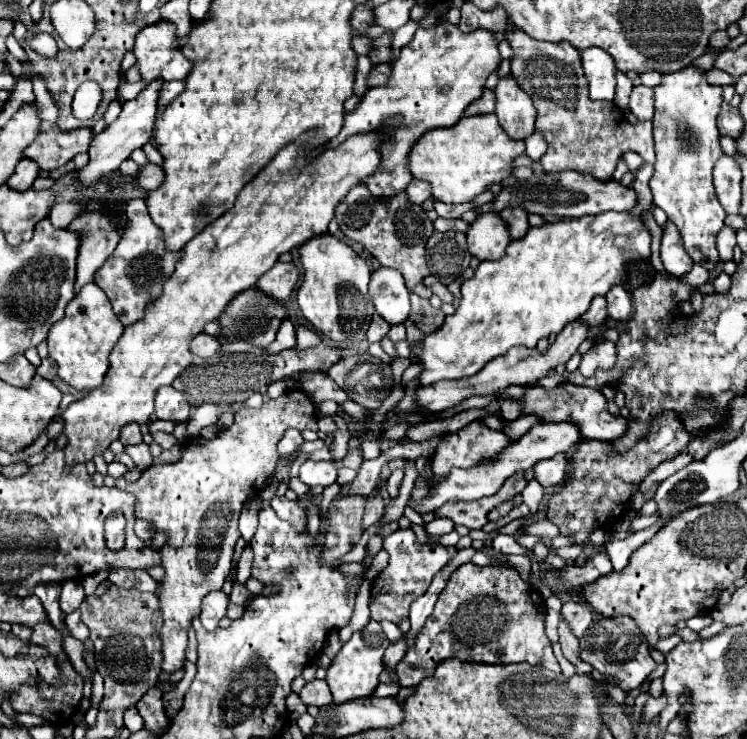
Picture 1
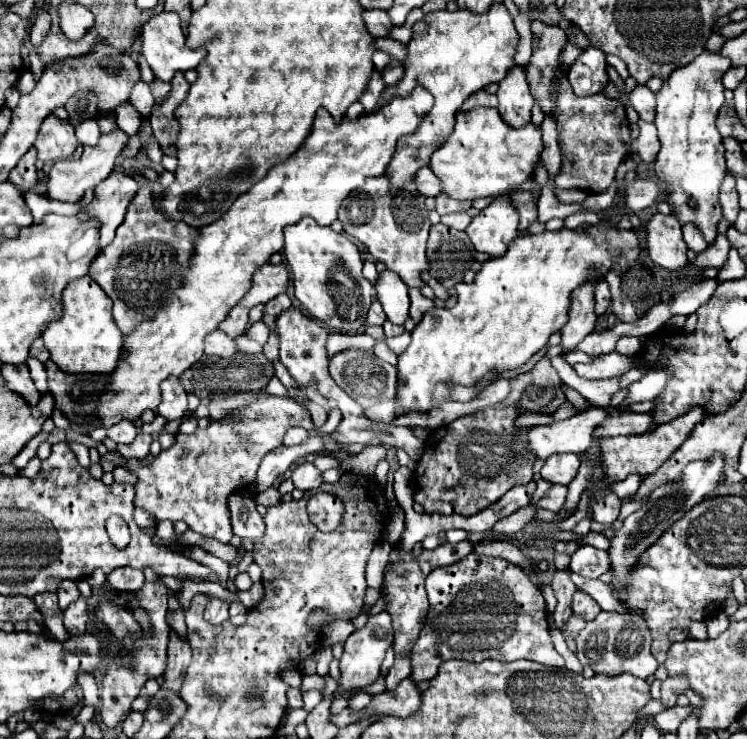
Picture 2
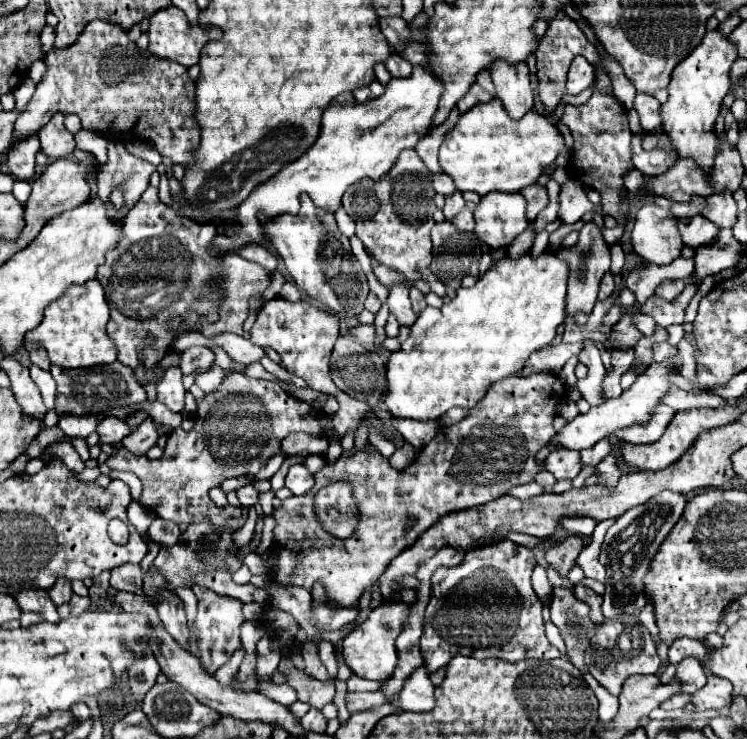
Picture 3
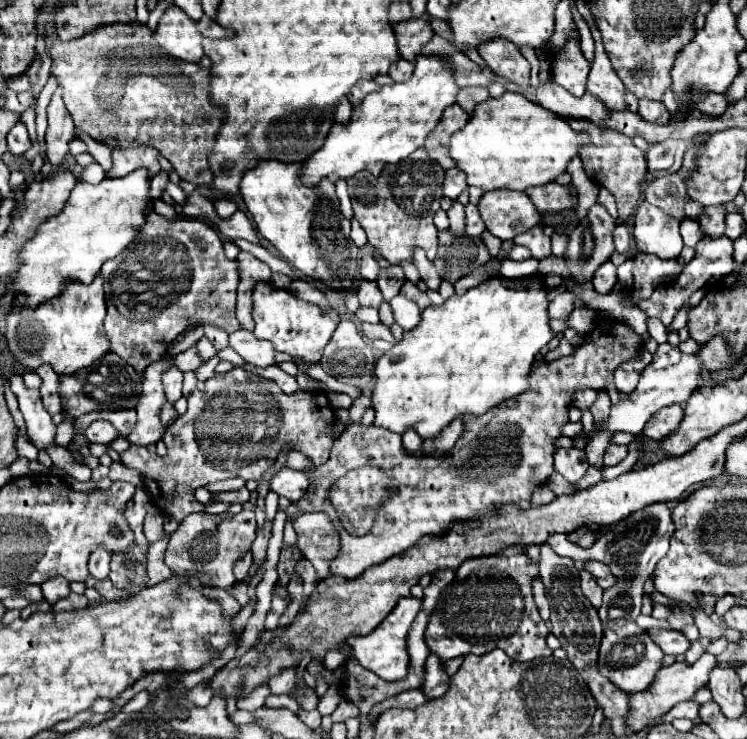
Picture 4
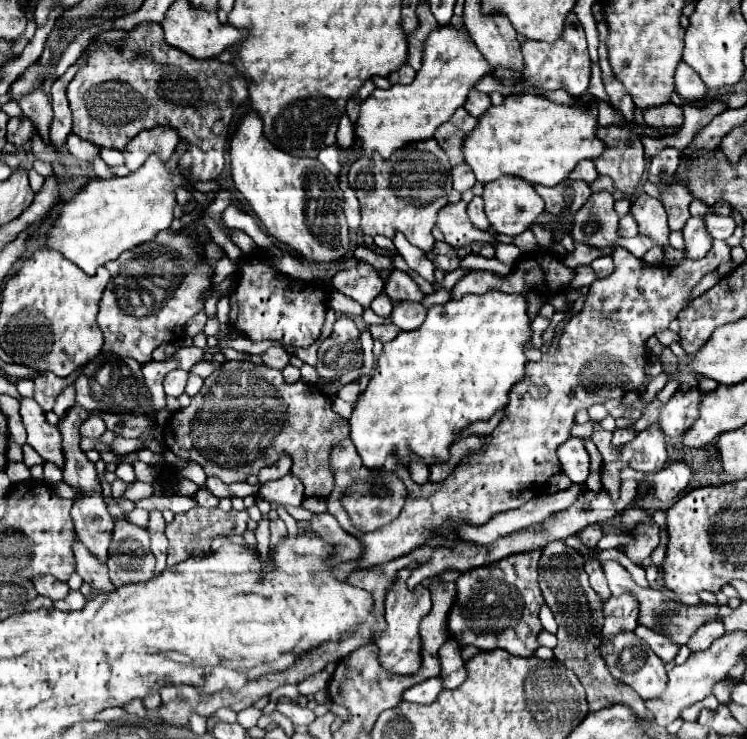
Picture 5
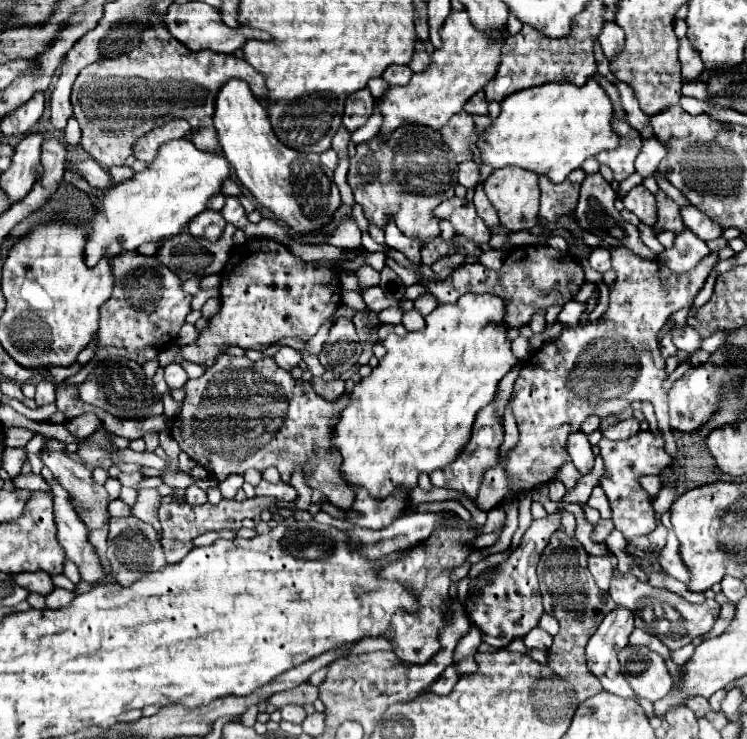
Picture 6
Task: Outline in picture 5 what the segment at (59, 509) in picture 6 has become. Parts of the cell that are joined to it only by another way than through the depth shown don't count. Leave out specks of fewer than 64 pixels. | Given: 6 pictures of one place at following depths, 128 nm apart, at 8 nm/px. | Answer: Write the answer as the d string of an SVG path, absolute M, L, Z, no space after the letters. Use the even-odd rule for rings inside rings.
M45 463L43 466L44 481L49 484L55 484L62 481L62 470L55 464ZM78 540L72 544L72 552L76 558L76 572L94 588L94 592L114 590L106 562L102 562L98 556L92 556L92 552L88 552L88 548L84 548L84 544L80 544Z

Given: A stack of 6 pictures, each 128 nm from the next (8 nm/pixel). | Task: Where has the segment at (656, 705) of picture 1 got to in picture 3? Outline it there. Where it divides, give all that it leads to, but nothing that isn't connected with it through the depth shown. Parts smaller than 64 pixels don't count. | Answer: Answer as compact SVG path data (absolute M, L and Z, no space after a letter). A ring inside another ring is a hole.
M684 658L676 668L676 678L682 682L684 692L698 692L706 684L706 674L696 658Z

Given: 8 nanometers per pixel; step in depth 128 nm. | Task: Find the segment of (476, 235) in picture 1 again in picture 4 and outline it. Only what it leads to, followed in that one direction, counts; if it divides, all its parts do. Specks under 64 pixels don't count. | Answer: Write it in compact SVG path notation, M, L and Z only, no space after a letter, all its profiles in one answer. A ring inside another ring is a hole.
M484 192L478 210L488 232L500 240L512 240L542 222L526 192Z

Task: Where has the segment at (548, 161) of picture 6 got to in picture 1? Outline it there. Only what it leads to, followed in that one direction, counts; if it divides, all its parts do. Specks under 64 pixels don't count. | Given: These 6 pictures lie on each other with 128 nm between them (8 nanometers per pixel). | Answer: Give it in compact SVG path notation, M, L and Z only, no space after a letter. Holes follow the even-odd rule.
M496 114L488 116L462 116L450 128L436 128L426 132L410 152L410 168L418 180L426 180L432 184L432 196L446 204L462 204L472 202L478 194L490 190L494 184L502 184L508 176L512 176L512 162L514 158L522 156L526 150L524 140L512 140L498 124Z

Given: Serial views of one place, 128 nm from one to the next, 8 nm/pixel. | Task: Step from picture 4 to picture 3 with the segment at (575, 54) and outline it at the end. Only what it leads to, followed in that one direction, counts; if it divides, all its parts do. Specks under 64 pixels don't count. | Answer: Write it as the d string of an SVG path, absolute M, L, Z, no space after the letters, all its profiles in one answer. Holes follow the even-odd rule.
M576 56L576 60L572 60L572 68L568 70L566 92L568 94L580 94L588 86L592 86L594 72L596 72L594 66L584 56Z

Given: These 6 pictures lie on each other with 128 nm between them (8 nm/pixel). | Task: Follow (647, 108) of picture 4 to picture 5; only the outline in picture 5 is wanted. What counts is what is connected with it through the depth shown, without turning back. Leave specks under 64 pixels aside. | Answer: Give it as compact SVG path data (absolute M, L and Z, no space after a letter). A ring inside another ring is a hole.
M664 104L658 108L650 108L644 112L644 120L650 128L664 132L670 128L682 128L684 124L684 114L682 114L682 106L676 104Z

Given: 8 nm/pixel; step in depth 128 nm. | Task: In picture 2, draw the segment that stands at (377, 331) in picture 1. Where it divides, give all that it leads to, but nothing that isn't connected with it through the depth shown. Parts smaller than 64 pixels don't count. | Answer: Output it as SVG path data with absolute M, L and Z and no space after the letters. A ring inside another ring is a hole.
M378 300L372 302L370 310L368 310L368 318L366 318L366 324L382 324L386 320L384 316L384 310L382 310L382 304Z

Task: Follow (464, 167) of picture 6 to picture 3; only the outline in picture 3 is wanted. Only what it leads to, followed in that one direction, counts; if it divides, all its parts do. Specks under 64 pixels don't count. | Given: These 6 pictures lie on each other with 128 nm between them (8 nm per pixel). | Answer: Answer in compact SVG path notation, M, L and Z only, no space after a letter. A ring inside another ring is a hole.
M434 174L432 186L434 186L434 190L436 190L438 194L442 194L442 196L450 196L452 192L456 192L456 186L452 184L452 178L446 176L446 174Z

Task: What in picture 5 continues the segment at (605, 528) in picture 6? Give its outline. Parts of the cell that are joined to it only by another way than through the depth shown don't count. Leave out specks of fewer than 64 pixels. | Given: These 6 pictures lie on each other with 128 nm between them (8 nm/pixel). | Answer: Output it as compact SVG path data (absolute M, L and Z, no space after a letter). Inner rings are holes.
M592 524L592 526L584 528L578 536L582 538L584 546L588 546L588 548L596 548L596 544L598 544L598 540L604 536L604 532L602 532L602 528L600 528L598 524Z

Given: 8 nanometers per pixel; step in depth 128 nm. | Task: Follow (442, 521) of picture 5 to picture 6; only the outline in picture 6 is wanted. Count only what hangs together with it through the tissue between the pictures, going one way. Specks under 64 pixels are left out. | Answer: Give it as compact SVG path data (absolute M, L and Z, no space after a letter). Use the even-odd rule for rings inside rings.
M622 246L611 248L610 253L612 268L622 274L618 274L610 290L610 308L606 310L606 318L602 322L588 322L586 326L564 328L556 342L544 344L542 350L534 352L516 378L512 414L518 420L520 440L508 452L506 464L500 462L486 472L484 484L480 486L480 496L476 498L476 506L480 510L498 506L508 490L532 490L538 484L550 482L554 470L568 462L568 436L578 432L590 414L604 418L604 412L598 412L598 404L604 408L604 402L610 402L610 414L624 412L634 400L652 402L660 432L666 442L664 450L672 460L678 458L674 432L668 428L668 396L666 390L658 386L666 362L660 356L656 334L670 314L684 306L692 306L694 296L704 286L708 274L718 262L718 256L708 254L694 270L676 274L658 260L638 258ZM554 348L560 350L558 354L562 354L562 364L554 364ZM600 352L612 356L628 354L628 360L618 362L612 358L608 364L596 362L594 354ZM358 490L348 518L362 528L380 530L390 526L398 518L404 506L406 506L406 492L396 492L386 500L376 500L368 496L368 492Z

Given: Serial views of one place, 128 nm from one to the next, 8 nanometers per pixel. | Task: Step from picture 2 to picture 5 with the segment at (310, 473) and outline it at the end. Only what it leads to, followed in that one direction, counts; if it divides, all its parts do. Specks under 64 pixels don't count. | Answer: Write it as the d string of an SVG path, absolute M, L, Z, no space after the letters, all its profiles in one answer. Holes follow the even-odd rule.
M286 474L280 480L272 480L272 482L264 482L258 490L258 494L268 500L270 504L282 504L282 506L300 506L302 504L302 496L304 496L304 486L302 482L292 476Z

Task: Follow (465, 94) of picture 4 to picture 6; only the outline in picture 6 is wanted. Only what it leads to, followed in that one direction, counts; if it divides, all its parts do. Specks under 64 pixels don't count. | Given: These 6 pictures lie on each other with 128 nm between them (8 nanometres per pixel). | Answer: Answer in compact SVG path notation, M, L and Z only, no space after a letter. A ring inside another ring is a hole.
M478 92L476 96L472 96L472 100L464 104L464 110L470 114L488 114L488 102L484 98L484 92Z

